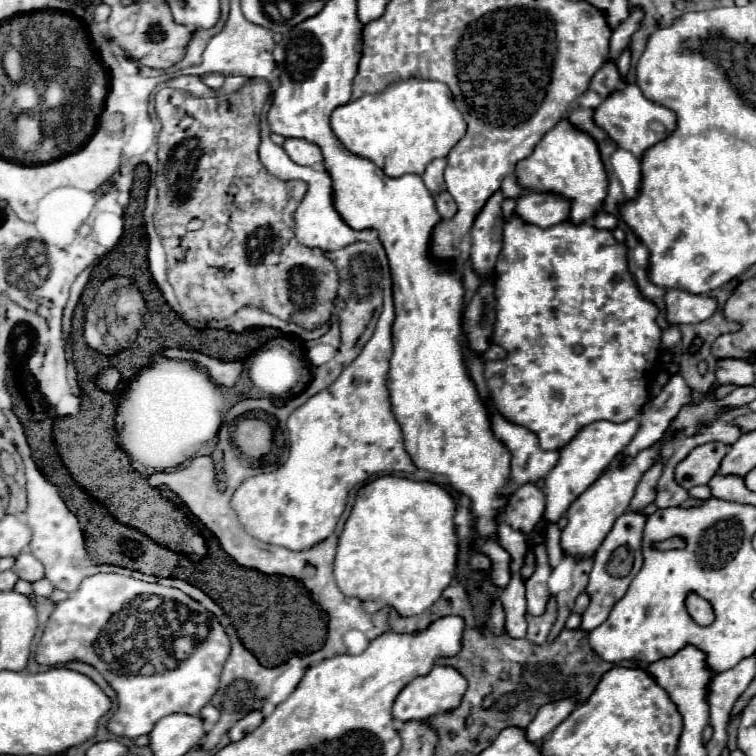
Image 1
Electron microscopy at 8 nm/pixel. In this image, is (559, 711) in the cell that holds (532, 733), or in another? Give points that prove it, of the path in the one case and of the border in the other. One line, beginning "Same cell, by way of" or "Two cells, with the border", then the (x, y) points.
Same cell, by way of (550, 723)

